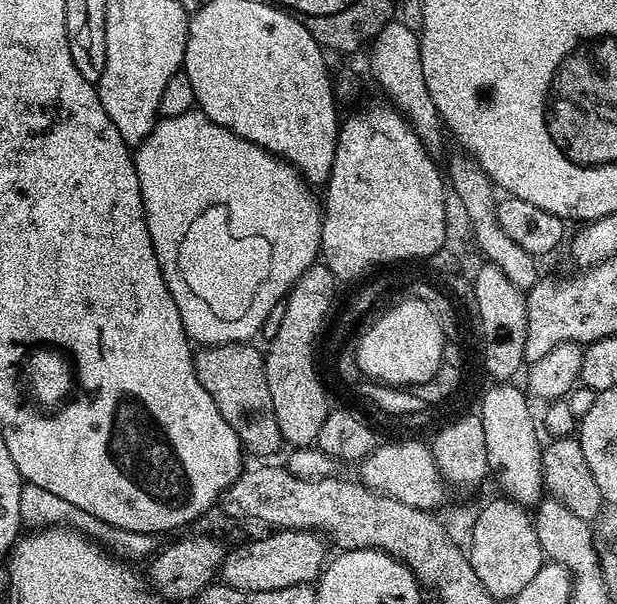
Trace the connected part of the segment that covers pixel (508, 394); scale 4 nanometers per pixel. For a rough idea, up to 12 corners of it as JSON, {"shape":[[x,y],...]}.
{"shape":[[494,382],[480,415],[489,471],[509,499],[543,499],[527,393]]}

